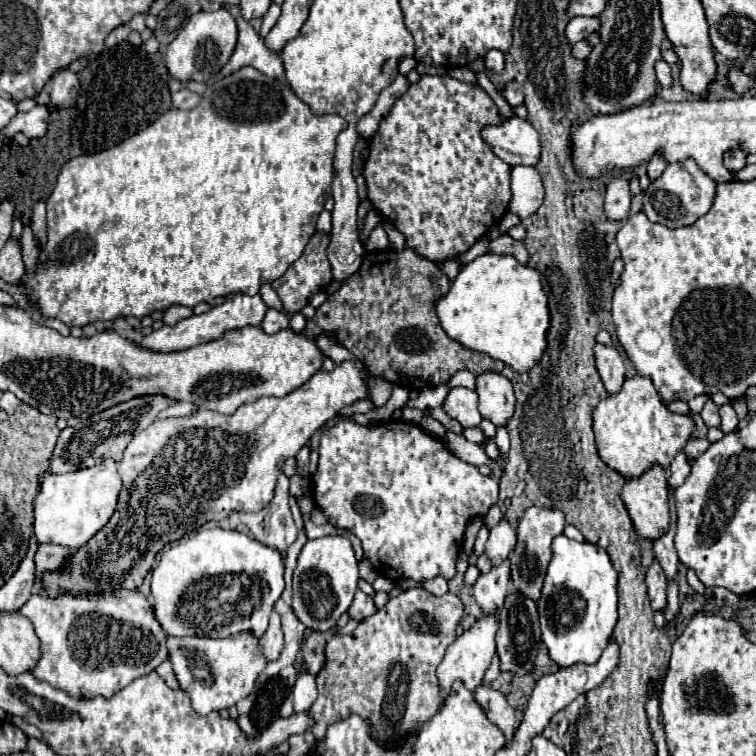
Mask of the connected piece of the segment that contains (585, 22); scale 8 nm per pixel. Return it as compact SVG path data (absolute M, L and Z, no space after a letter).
M573 18L569 20L567 28L565 28L565 36L567 40L571 40L571 44L579 42L579 40L585 40L589 34L597 32L599 30L599 20L597 18Z

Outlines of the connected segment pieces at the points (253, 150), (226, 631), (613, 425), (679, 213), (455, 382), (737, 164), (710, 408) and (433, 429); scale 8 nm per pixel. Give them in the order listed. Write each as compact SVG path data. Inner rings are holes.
M239 68L217 82L213 82L203 100L193 110L169 110L159 116L151 126L129 136L113 148L107 148L97 154L75 156L69 160L57 178L57 184L47 200L47 244L39 248L37 270L33 274L25 272L19 280L27 292L35 294L31 300L33 310L41 318L59 318L67 326L87 326L97 320L115 320L115 318L145 318L155 310L167 310L173 304L193 308L199 302L211 302L217 296L227 294L257 294L263 284L269 284L283 276L283 272L303 254L305 244L315 232L315 222L319 216L319 204L323 204L331 194L333 180L333 154L335 138L345 128L345 120L337 114L317 116L309 110L297 94L279 80L269 80L255 68Z
M213 528L183 536L161 554L161 560L153 568L151 596L155 598L155 616L169 636L227 638L235 632L253 630L253 634L259 638L267 630L273 604L279 600L285 588L283 572L285 562L279 550L269 548L237 530ZM215 576L247 576L247 588L239 592L239 600L227 600L223 608L215 608L215 612L211 612L203 624L187 624L187 620L179 620L179 616L175 616L175 608L179 608L179 604L187 604L187 598L183 596L187 594L189 586L193 586L195 580L213 580Z
M633 376L625 380L619 394L599 402L593 412L593 432L603 462L629 480L641 476L653 466L669 468L675 454L685 448L687 440L695 432L695 422L691 416L667 410L649 378Z
M683 160L677 164L667 164L663 176L651 182L647 192L643 194L643 212L651 222L659 222L669 228L689 226L709 212L713 196L715 196L715 182L699 170L695 160Z
M463 370L463 372L457 372L449 382L447 382L447 386L449 388L453 388L453 386L465 386L465 388L475 388L475 376L471 374L471 372L467 372L467 370Z
M731 150L725 154L725 168L727 170L741 170L745 166L745 154L741 150Z
M707 400L707 404L705 404L705 408L701 410L701 418L705 420L705 424L711 428L711 426L715 426L715 428L719 428L721 424L719 424L719 408L713 404L713 400Z
M425 415L419 426L422 430L427 432L427 434L431 434L431 436L435 436L435 438L443 438L445 436L445 428L443 428L443 424L439 424L439 422L430 416Z

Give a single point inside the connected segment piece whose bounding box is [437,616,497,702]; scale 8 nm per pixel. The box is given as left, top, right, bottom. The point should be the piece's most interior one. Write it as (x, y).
(467, 658)

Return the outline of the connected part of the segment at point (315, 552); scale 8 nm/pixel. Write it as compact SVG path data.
M323 536L317 540L307 540L297 568L293 572L293 612L295 616L313 630L327 632L335 626L337 618L347 612L353 602L353 594L359 582L357 558L351 542L345 536Z

